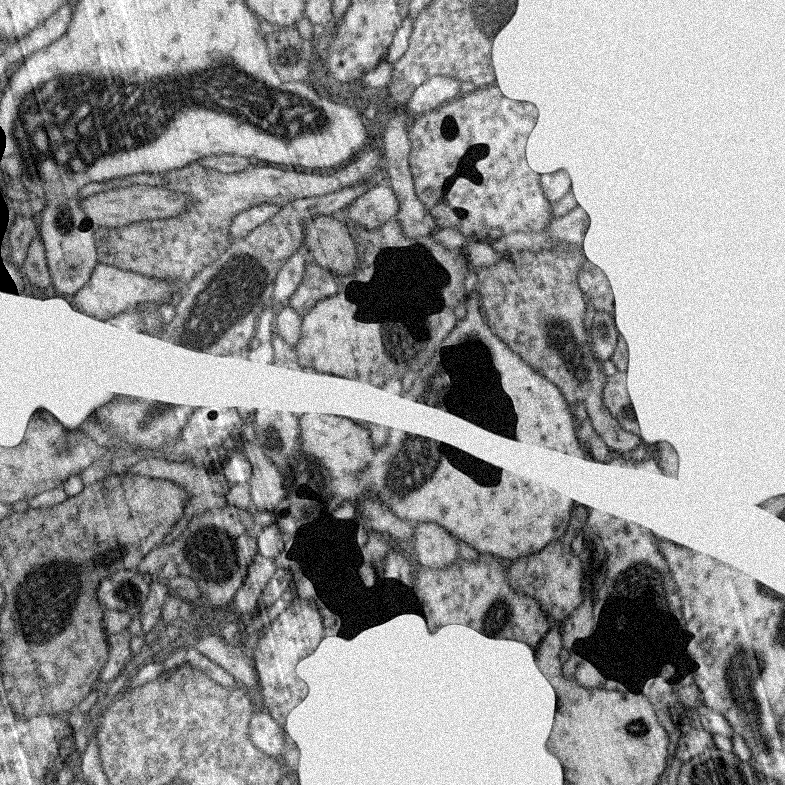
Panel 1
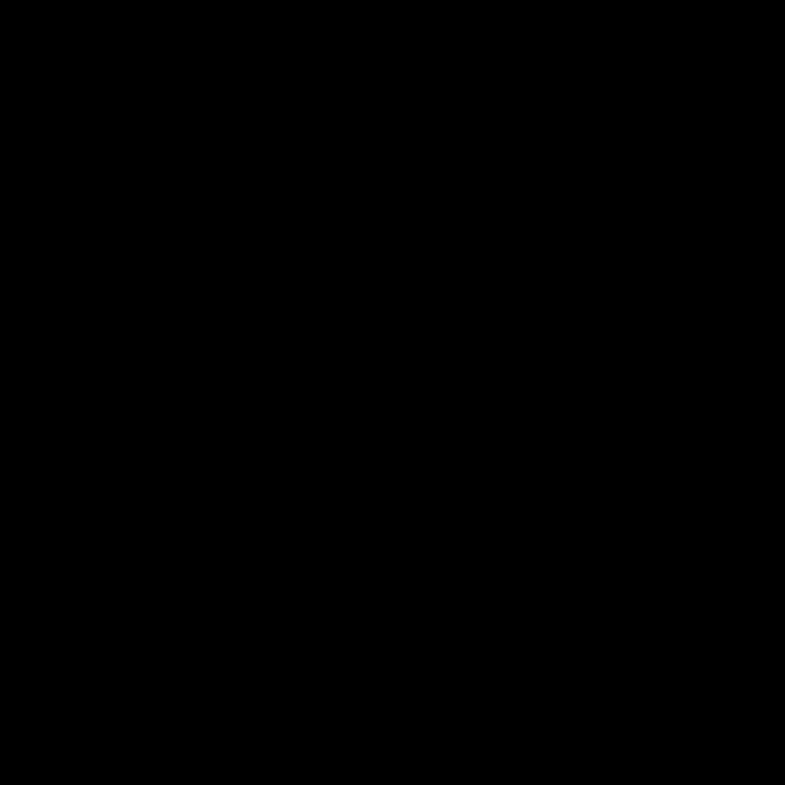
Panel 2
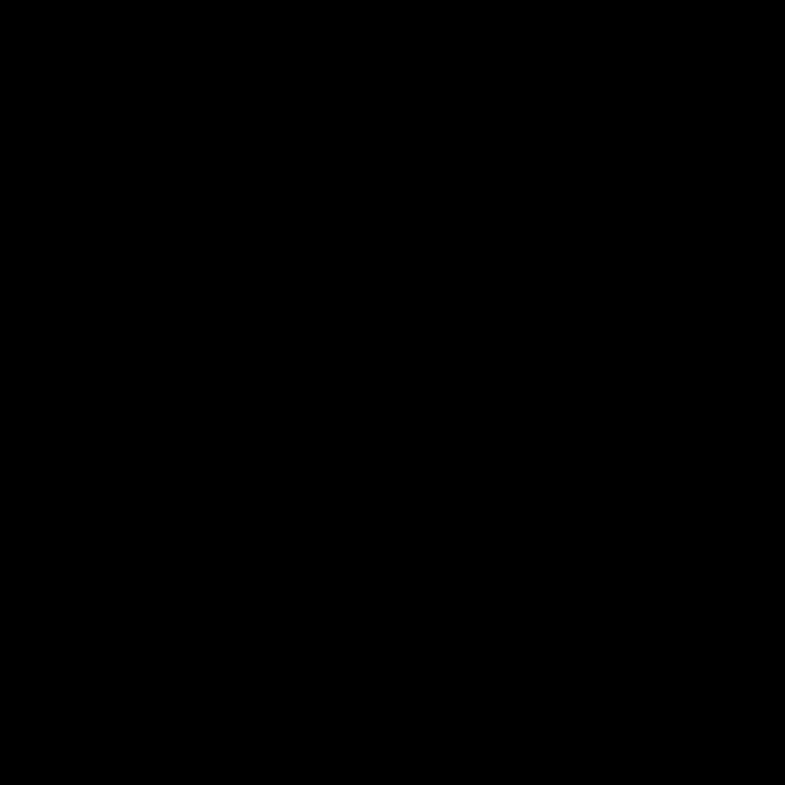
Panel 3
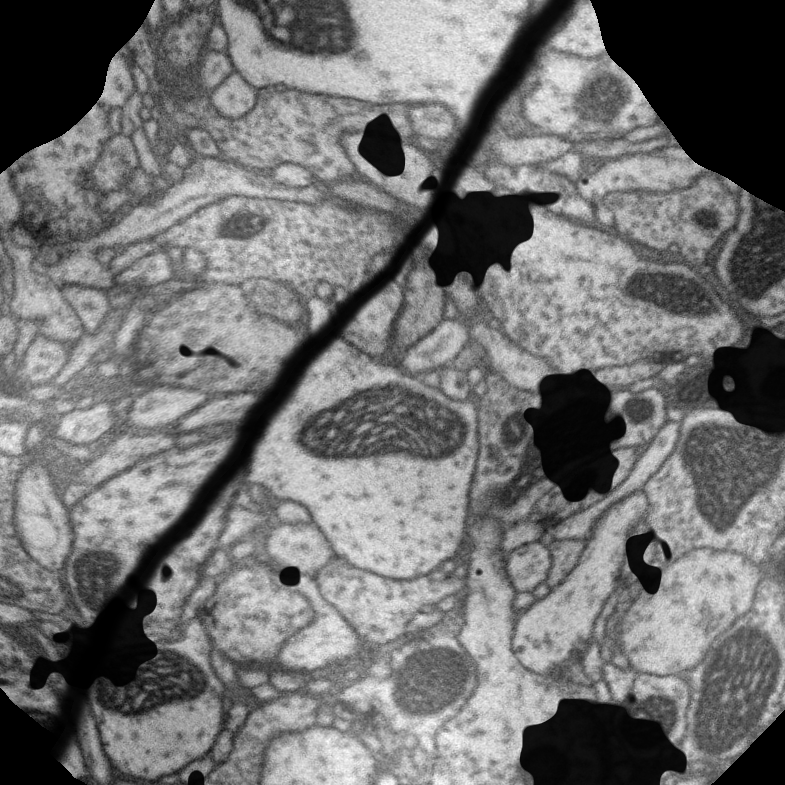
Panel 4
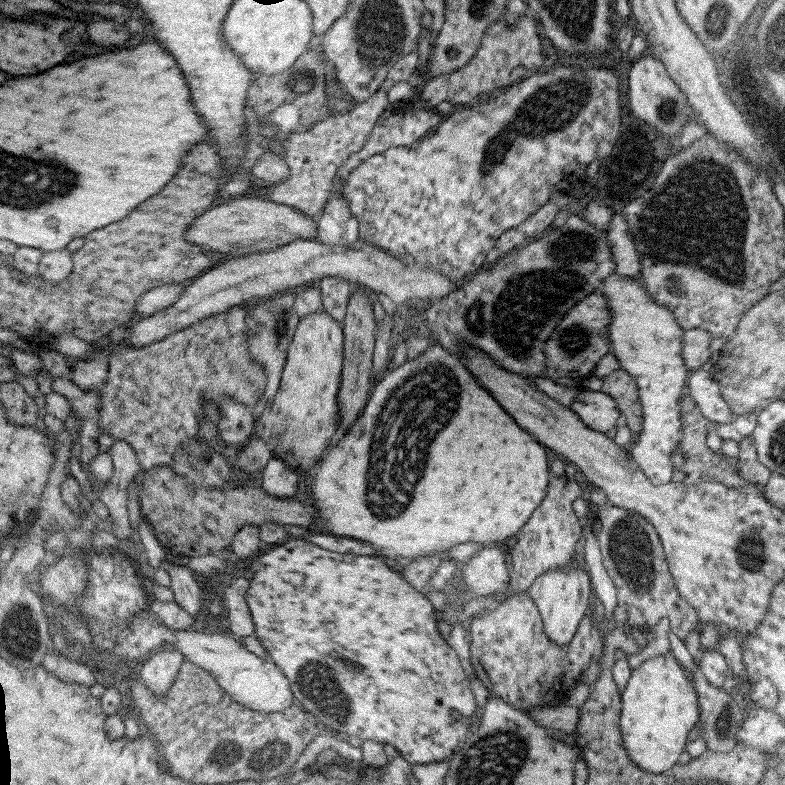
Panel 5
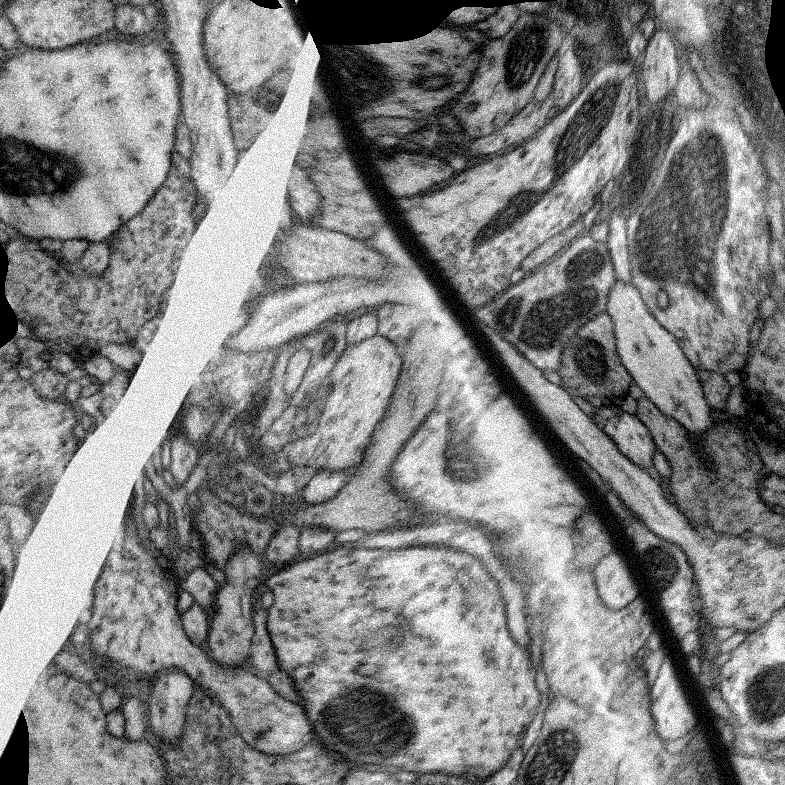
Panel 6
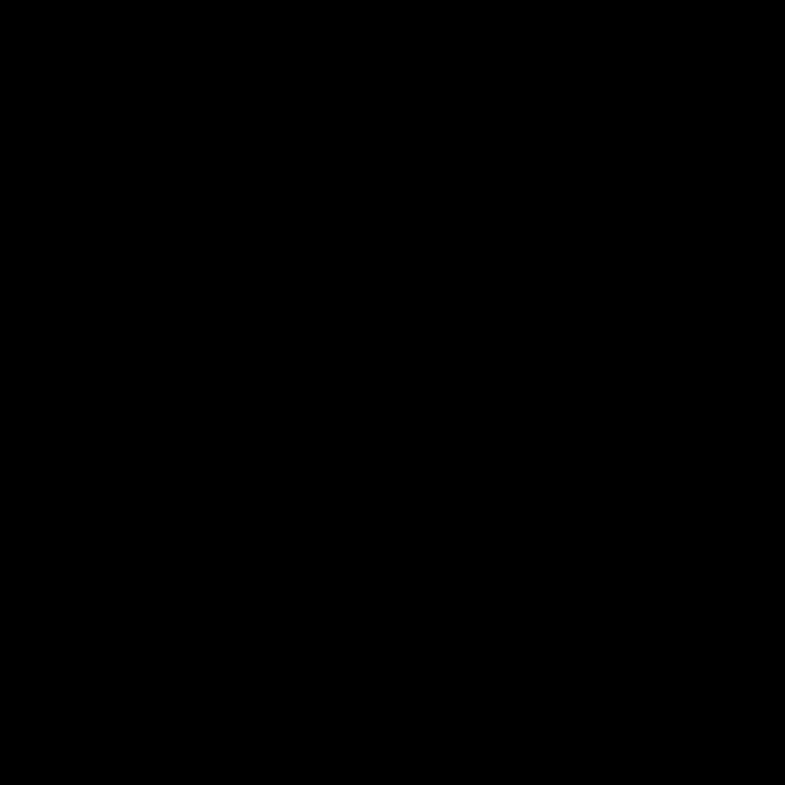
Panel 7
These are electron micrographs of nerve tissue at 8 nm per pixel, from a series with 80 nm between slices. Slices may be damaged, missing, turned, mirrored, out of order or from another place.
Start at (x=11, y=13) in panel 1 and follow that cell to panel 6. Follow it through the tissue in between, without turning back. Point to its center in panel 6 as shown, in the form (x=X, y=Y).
(x=57, y=21)

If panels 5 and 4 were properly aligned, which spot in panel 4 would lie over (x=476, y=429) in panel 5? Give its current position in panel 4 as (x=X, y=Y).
(x=427, y=483)

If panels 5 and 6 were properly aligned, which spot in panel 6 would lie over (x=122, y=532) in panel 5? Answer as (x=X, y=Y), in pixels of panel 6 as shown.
(x=164, y=543)

